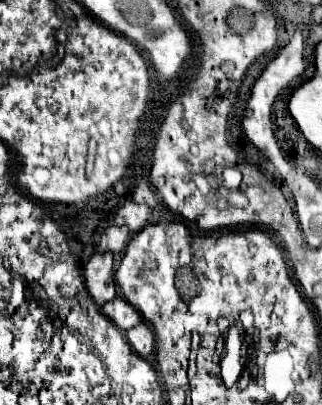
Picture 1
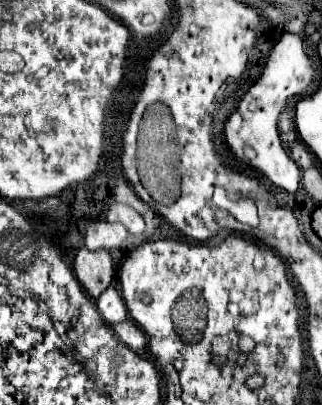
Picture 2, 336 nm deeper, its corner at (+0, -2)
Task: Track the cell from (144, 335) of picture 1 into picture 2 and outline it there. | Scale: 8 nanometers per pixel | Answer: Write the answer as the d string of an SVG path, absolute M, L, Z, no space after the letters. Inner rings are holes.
M127 318L125 322L115 324L113 330L115 330L115 336L123 344L127 344L131 350L135 350L135 352L141 350L141 348L145 348L145 344L147 344L143 330L139 330L139 326L135 326L135 322L131 322L131 318Z

